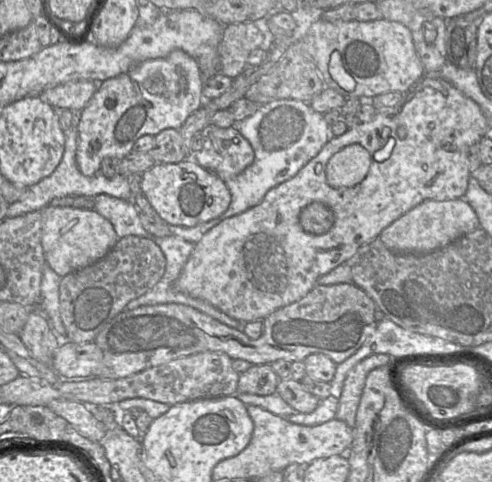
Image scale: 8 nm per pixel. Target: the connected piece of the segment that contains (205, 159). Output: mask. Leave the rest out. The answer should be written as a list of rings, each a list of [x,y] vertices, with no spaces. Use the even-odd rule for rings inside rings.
[[[209,123],[200,133],[203,147],[192,152],[192,159],[223,181],[235,177],[253,163],[255,154],[251,144],[233,126],[221,128]]]

